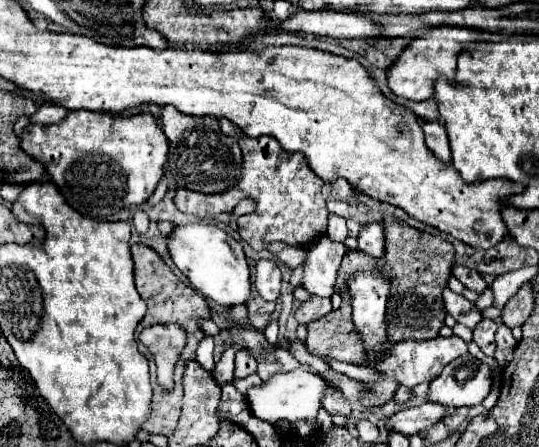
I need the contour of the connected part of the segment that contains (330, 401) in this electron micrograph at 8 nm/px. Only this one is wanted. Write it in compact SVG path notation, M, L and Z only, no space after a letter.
M328 382L328 390L326 390L326 396L322 398L322 407L330 416L336 416L336 414L348 414L350 412L350 406L348 406L348 402L346 402L346 398L344 398L344 394L342 392L338 392L338 395L332 397L332 394L336 394L336 390L338 390L338 386L332 386L332 382Z

